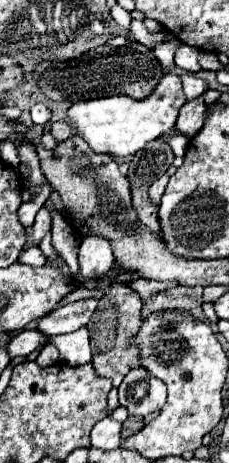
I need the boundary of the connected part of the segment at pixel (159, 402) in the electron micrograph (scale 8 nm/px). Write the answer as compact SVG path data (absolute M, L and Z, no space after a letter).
M142 367L130 371L120 383L118 391L120 405L126 407L128 413L136 417L158 413L166 405L166 385Z

